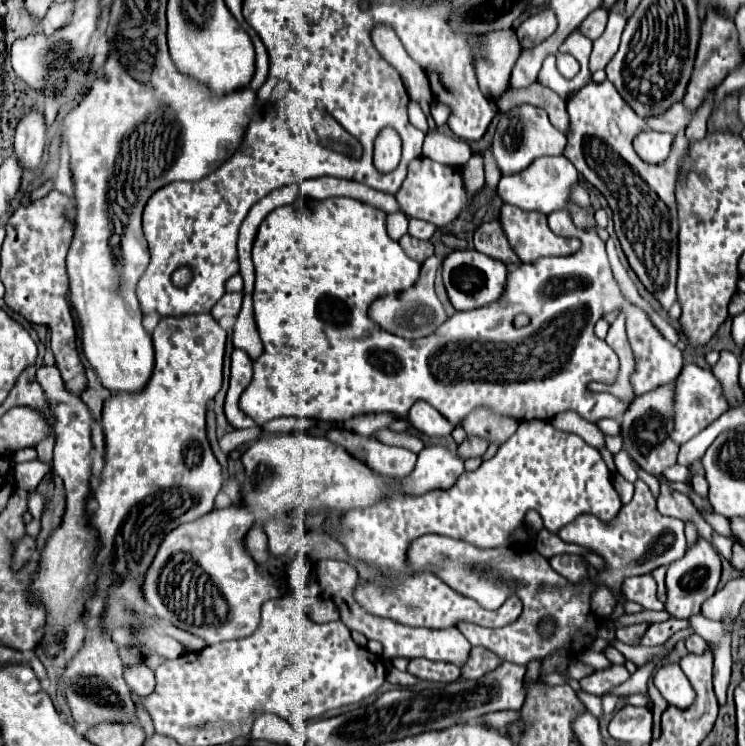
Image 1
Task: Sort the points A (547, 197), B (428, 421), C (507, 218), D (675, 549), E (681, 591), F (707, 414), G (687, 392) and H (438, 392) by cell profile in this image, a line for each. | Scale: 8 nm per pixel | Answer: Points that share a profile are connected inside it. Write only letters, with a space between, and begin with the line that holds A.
A
B
C
D
E
F G
H

